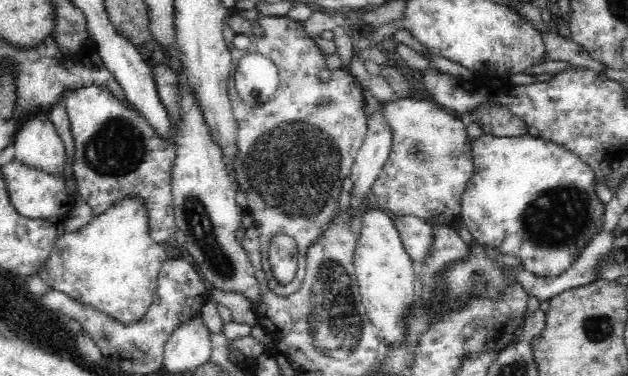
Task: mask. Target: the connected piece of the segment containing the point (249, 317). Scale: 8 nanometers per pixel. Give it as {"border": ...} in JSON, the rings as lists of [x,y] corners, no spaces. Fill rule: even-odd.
{"border":[[[210,288],[210,302],[225,305],[232,314],[232,321],[238,324],[257,325],[260,309],[248,299],[242,297],[242,293],[228,293],[218,289]]]}

